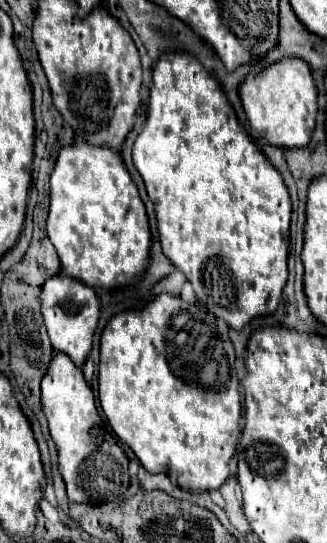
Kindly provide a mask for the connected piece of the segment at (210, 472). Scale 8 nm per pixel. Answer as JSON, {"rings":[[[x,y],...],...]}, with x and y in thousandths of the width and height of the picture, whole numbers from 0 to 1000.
{"rings":[[[514,538],[483,541],[453,564],[428,567],[428,571],[379,571],[355,582],[343,582],[330,589],[330,597],[312,608],[306,619],[306,670],[300,670],[300,707],[306,707],[306,744],[312,755],[343,785],[343,792],[355,796],[355,803],[391,818],[410,836],[422,840],[422,847],[434,851],[434,858],[446,862],[446,869],[459,873],[489,873],[489,869],[526,869],[526,877],[538,877],[538,888],[550,899],[563,902],[654,902],[673,899],[703,866],[703,843],[716,836],[722,814],[728,814],[728,781],[734,781],[734,759],[740,759],[740,744],[734,744],[734,722],[728,722],[728,692],[722,692],[722,656],[716,656],[716,637],[703,630],[703,622],[679,619],[661,604],[661,597],[636,593],[630,586],[636,575],[618,575],[618,567],[606,560],[575,560],[563,556],[550,545],[526,545]]]}

